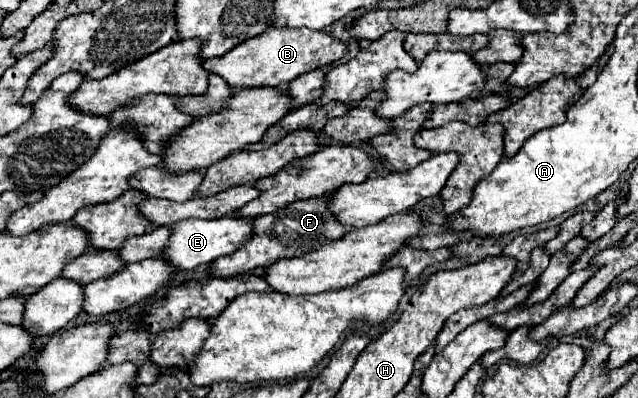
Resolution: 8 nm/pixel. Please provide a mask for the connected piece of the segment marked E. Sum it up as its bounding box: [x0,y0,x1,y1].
[164,213,252,271]

